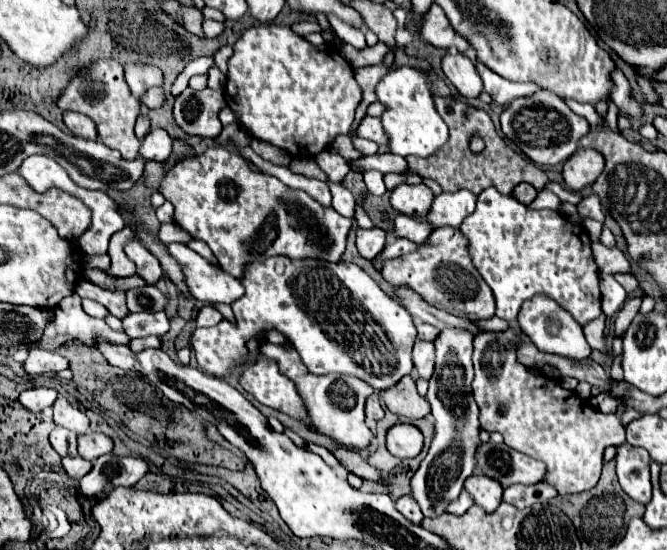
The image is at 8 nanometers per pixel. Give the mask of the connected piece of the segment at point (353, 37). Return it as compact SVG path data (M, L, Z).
M328 14L327 18L340 40L353 45L357 49L363 49L367 46L365 35L362 31L344 23L333 14Z

